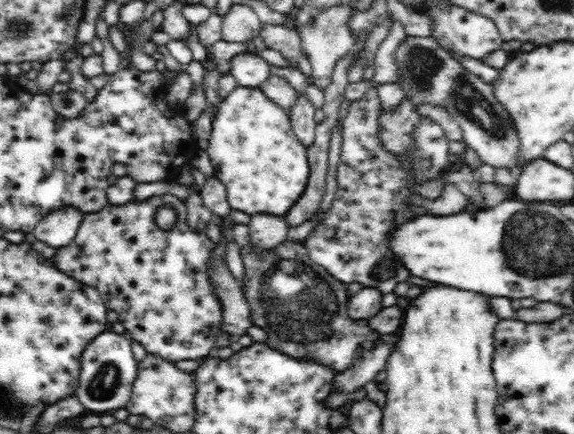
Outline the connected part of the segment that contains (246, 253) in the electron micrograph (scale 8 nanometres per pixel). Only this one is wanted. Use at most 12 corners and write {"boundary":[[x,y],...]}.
{"boundary":[[232,239],[264,341],[340,373],[380,334],[302,241]]}

